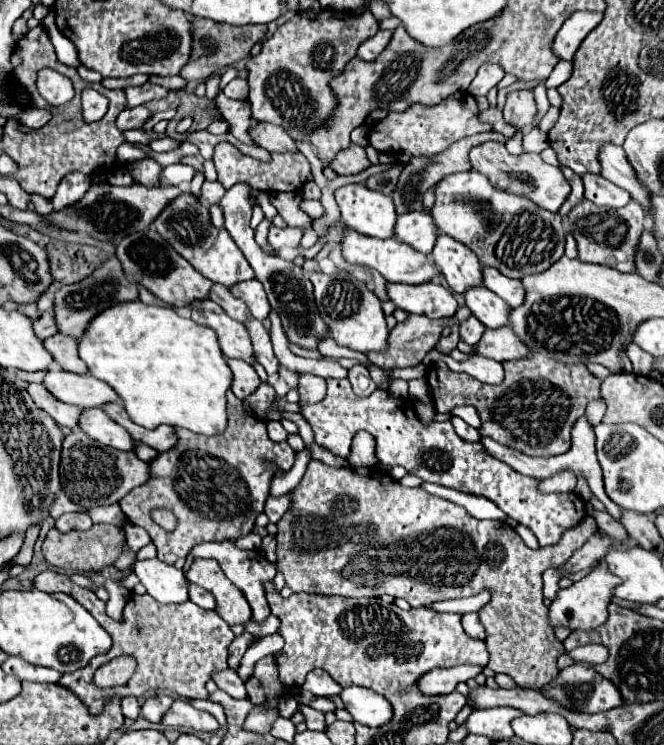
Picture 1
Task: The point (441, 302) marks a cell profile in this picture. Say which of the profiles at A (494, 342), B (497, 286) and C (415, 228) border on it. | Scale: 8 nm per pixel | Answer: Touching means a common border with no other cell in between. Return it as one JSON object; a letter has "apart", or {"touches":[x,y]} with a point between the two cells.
{"A":"apart","B":"apart","C":"apart"}

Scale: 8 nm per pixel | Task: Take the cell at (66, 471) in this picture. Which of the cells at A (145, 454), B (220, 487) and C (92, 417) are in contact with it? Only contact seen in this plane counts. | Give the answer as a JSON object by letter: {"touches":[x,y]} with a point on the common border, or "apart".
{"A":{"touches":[140,458]},"B":{"touches":[137,486]},"C":{"touches":[102,443]}}

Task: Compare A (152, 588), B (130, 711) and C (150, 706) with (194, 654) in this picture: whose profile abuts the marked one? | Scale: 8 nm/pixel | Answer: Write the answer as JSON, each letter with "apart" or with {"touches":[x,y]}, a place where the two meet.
{"A":{"touches":[167,603]},"B":{"touches":[131,694]},"C":{"touches":[157,691]}}

